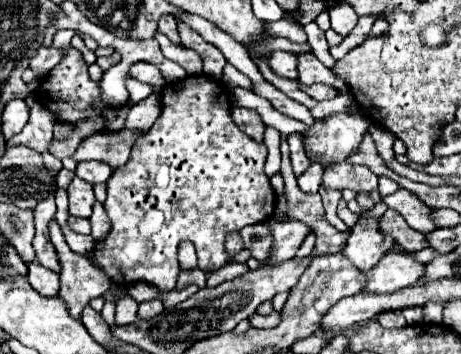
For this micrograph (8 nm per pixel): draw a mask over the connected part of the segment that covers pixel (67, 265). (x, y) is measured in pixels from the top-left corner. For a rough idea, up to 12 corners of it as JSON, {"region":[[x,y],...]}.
{"region":[[48,224],[62,264],[60,298],[80,318],[112,280],[90,258],[70,252],[62,230]]}

